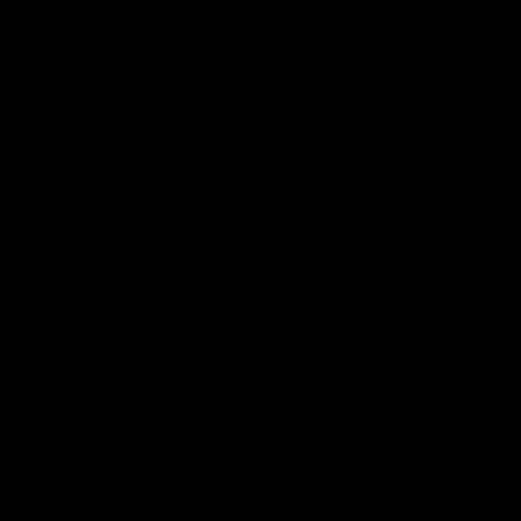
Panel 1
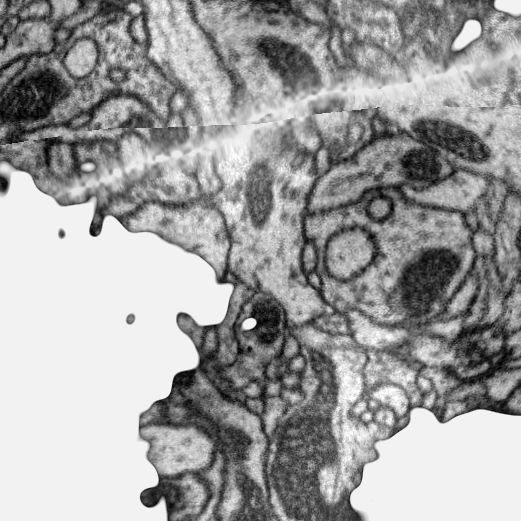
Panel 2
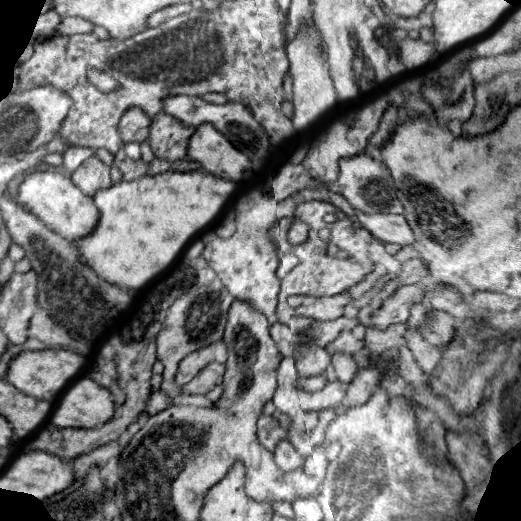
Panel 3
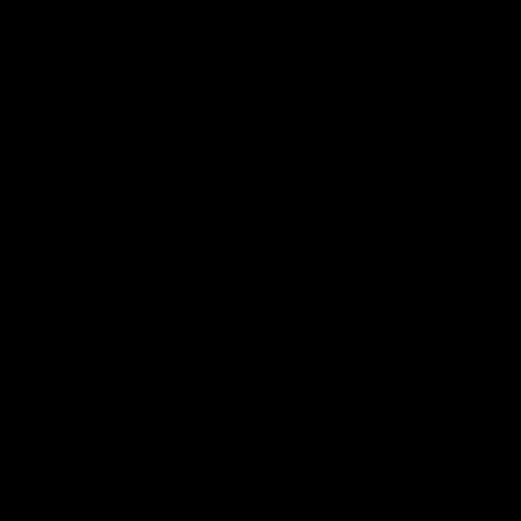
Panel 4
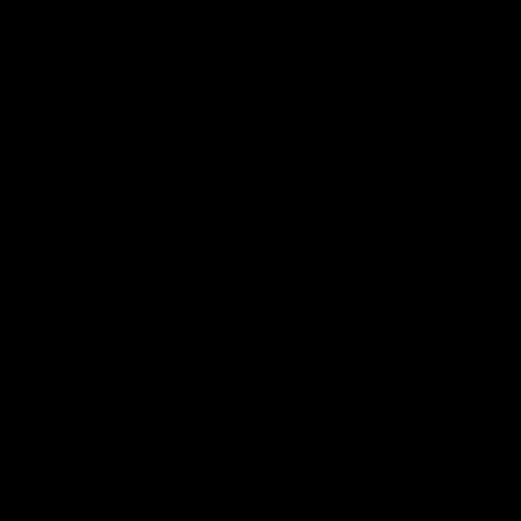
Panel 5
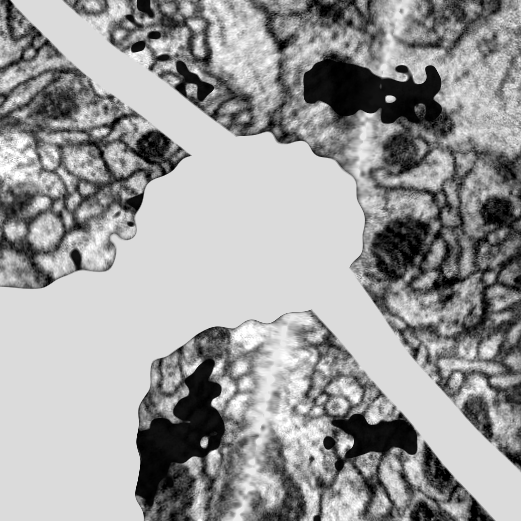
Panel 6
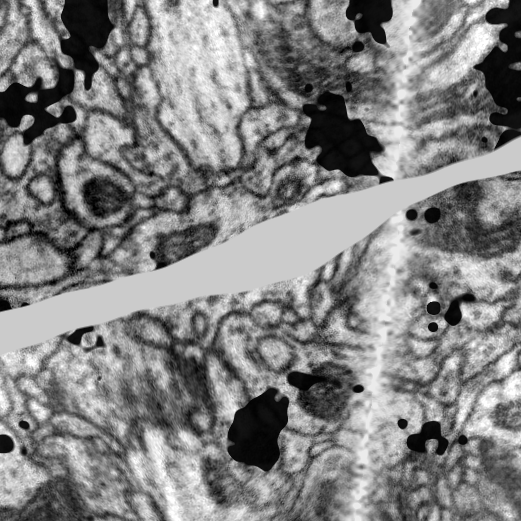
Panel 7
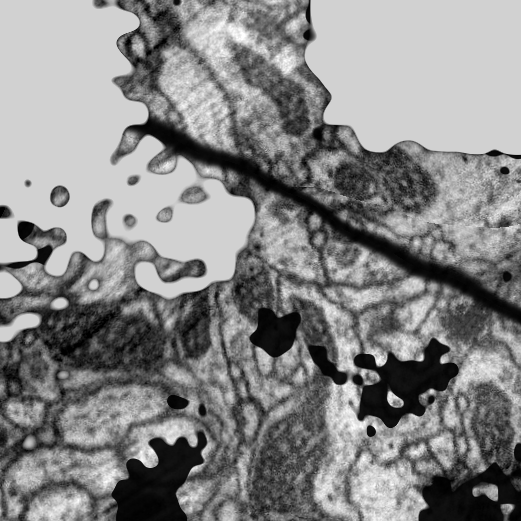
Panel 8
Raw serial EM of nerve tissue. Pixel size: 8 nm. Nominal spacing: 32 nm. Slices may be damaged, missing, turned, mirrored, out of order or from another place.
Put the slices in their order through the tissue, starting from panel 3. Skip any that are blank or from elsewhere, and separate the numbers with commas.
3, 8, 2, 6, 7

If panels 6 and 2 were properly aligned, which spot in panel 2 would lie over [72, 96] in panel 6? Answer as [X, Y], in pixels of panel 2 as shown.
[45, 85]

